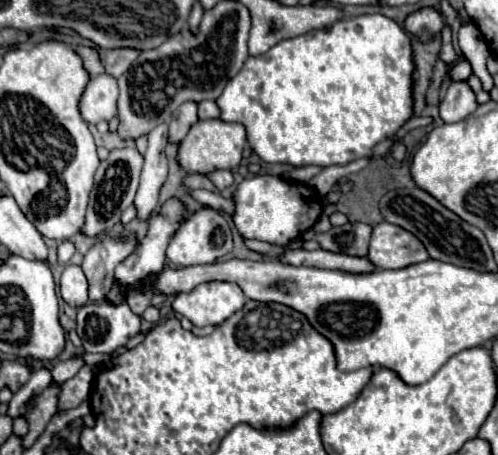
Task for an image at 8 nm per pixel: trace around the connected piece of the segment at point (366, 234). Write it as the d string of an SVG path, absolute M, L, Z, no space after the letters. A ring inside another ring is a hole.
M346 223L342 227L332 227L328 233L320 233L316 241L322 249L346 255L368 255L372 227L368 223Z

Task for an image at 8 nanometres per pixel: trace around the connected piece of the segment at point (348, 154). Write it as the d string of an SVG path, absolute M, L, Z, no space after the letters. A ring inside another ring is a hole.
M364 13L364 15L358 15L354 19L340 19L332 27L326 27L326 31L308 31L306 35L298 35L294 39L284 39L282 43L274 45L264 57L248 57L246 67L242 67L242 71L234 79L230 79L230 83L224 87L222 95L216 99L216 105L220 107L222 121L242 123L246 127L248 143L262 161L290 163L296 167L302 167L302 165L328 167L328 165L348 163L348 161L370 155L372 147L378 141L382 141L388 135L394 135L410 119L410 115L412 115L412 79L410 79L412 69L414 67L412 67L410 37L404 33L404 29L396 21L392 21L380 13Z

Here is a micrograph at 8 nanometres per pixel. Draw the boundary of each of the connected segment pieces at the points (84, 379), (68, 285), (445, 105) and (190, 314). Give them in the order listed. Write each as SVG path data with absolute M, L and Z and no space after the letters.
M86 365L80 369L78 375L74 375L70 381L66 381L62 385L62 395L58 401L58 409L70 409L70 407L78 407L84 399L88 399L92 383L94 383L94 375L96 375L94 365Z
M68 265L60 279L60 295L72 307L88 303L88 283L80 265Z
M466 81L450 83L444 99L440 101L440 117L446 123L462 121L470 113L474 113L476 107L478 107L476 97L474 97L472 89L466 85Z
M202 283L194 291L176 295L172 307L182 317L188 317L196 327L220 325L232 313L240 311L246 295L236 283Z

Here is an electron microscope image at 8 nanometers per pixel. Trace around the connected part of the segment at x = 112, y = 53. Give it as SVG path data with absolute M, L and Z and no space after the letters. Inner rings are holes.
M120 47L120 49L110 49L106 53L106 61L104 61L104 67L106 67L106 73L110 73L112 77L120 77L124 75L130 65L134 63L134 59L140 55L140 51L134 51L134 49L128 49L128 47Z

